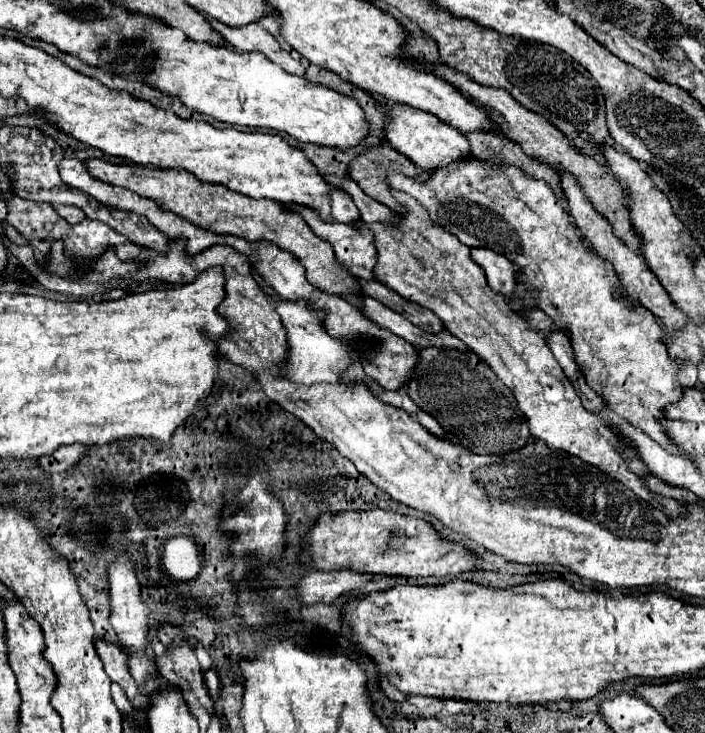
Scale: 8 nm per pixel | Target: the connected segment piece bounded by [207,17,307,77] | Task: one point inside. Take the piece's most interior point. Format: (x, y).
(253, 38)

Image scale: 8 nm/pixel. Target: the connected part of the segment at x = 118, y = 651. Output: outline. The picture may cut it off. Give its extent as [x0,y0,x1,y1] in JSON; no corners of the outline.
[97,641,145,709]

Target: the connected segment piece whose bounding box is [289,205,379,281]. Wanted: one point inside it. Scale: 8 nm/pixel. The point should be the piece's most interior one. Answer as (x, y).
(353, 246)

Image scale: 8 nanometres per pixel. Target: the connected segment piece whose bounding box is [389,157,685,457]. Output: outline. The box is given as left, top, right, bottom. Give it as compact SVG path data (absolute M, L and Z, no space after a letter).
M471 157L469 161L449 165L437 173L431 171L431 179L427 183L417 183L415 179L401 177L399 173L389 173L389 185L415 197L429 211L433 223L453 233L465 245L493 249L511 263L519 265L523 269L521 283L536 292L535 303L553 319L553 329L569 329L577 363L583 365L589 385L609 397L609 409L629 421L633 427L643 429L653 441L669 449L669 453L685 457L685 451L671 441L671 437L665 433L665 427L659 423L665 419L665 407L669 403L681 401L685 391L685 387L677 381L677 361L673 361L667 353L667 333L651 313L645 313L645 309L639 305L629 305L627 301L613 297L617 291L617 281L613 277L611 265L601 261L595 251L587 249L577 227L571 223L563 201L545 181L531 181L521 169L511 165L497 167L485 159Z

